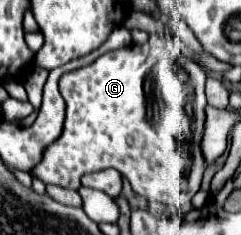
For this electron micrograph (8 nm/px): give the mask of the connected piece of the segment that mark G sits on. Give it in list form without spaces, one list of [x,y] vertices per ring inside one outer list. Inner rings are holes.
[[[151,34],[145,44],[131,44],[127,48],[111,50],[103,54],[99,60],[93,64],[67,72],[59,80],[59,90],[67,102],[67,118],[65,118],[65,128],[63,134],[49,144],[43,150],[41,162],[31,170],[33,178],[39,178],[43,184],[55,184],[61,188],[77,190],[81,184],[81,176],[89,172],[99,172],[107,168],[119,170],[133,186],[133,190],[151,200],[159,202],[165,206],[175,208],[179,214],[189,214],[193,210],[191,198],[199,190],[201,176],[205,170],[205,160],[199,152],[199,138],[203,132],[203,110],[205,110],[205,72],[199,64],[195,64],[189,58],[183,58],[181,52],[177,50],[177,38],[173,34]],[[173,66],[173,106],[169,102],[169,84],[157,84],[159,80],[149,80],[151,76],[157,76],[153,72],[159,72],[157,68],[171,68]],[[201,96],[201,108],[193,104],[193,114],[195,114],[195,138],[191,144],[191,168],[187,168],[185,174],[185,160],[181,156],[181,134],[183,134],[183,120],[185,120],[185,102],[187,98],[199,98]]]

